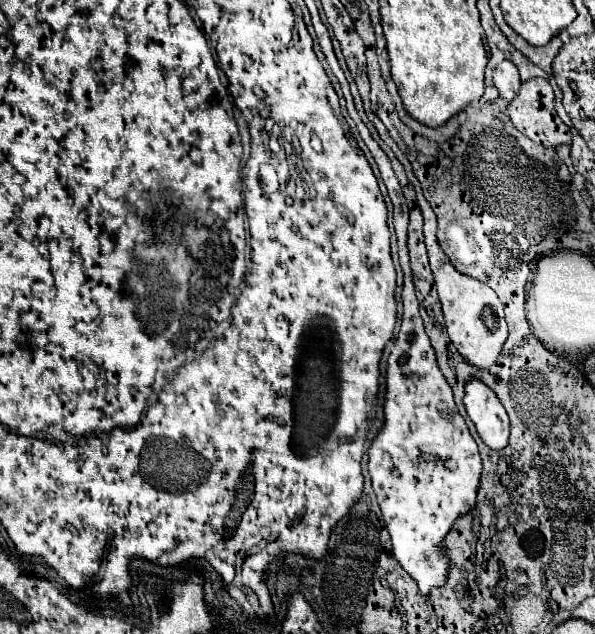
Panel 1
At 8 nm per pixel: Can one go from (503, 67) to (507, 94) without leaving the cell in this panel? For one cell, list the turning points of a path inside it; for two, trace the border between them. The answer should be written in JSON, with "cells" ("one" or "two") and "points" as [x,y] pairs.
{"cells":"one","points":[[507,78]]}

